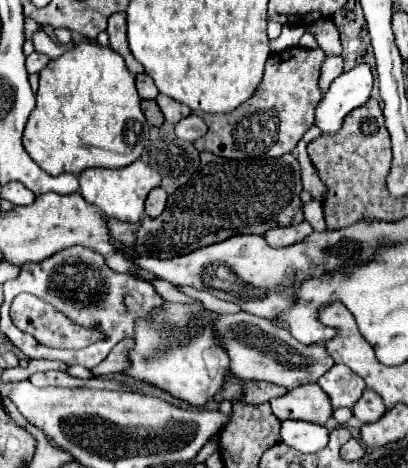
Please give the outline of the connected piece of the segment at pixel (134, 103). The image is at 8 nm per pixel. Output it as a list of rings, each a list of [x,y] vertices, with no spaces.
[[[94,40],[74,44],[62,56],[50,60],[40,72],[40,88],[36,92],[36,108],[24,130],[24,148],[36,160],[36,164],[58,176],[62,172],[80,174],[86,168],[122,168],[138,160],[148,140],[150,126],[140,110],[140,96],[134,84],[136,76],[128,72],[122,56],[108,46],[100,46]]]

